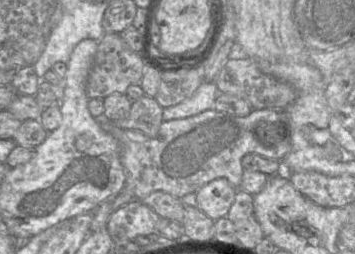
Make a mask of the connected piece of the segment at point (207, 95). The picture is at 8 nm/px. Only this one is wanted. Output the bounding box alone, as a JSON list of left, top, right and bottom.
[163,82,218,121]

